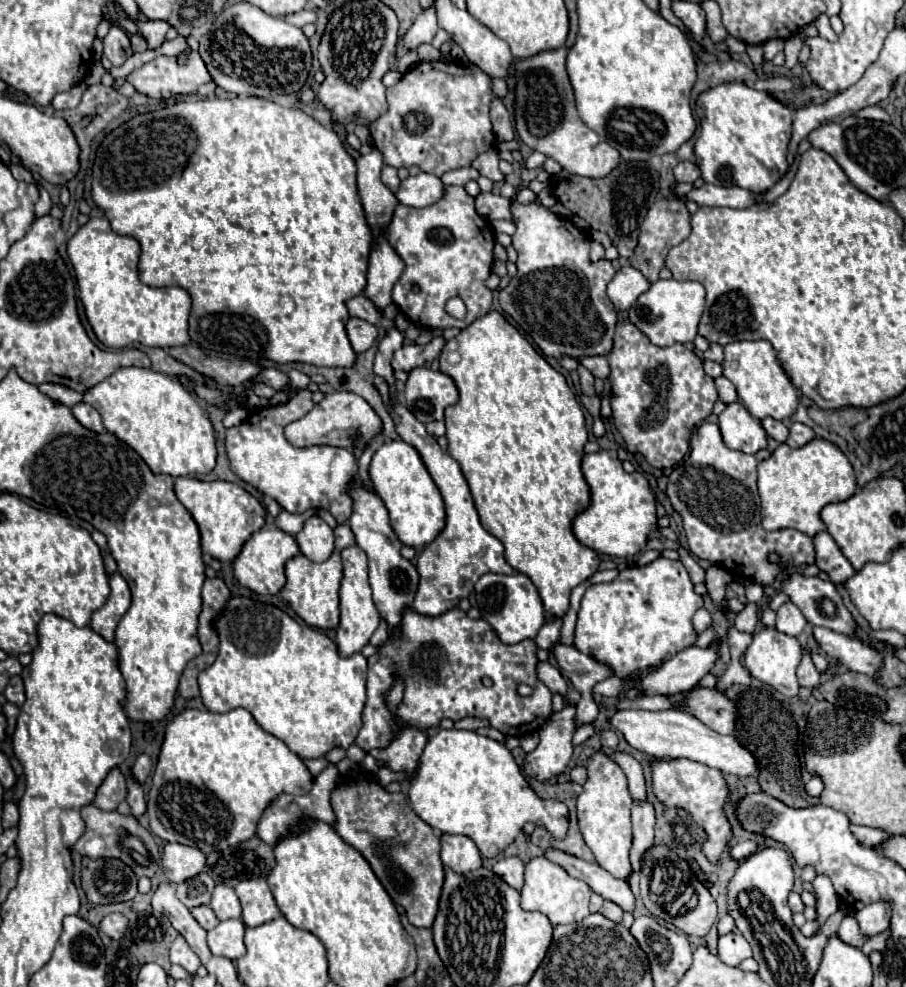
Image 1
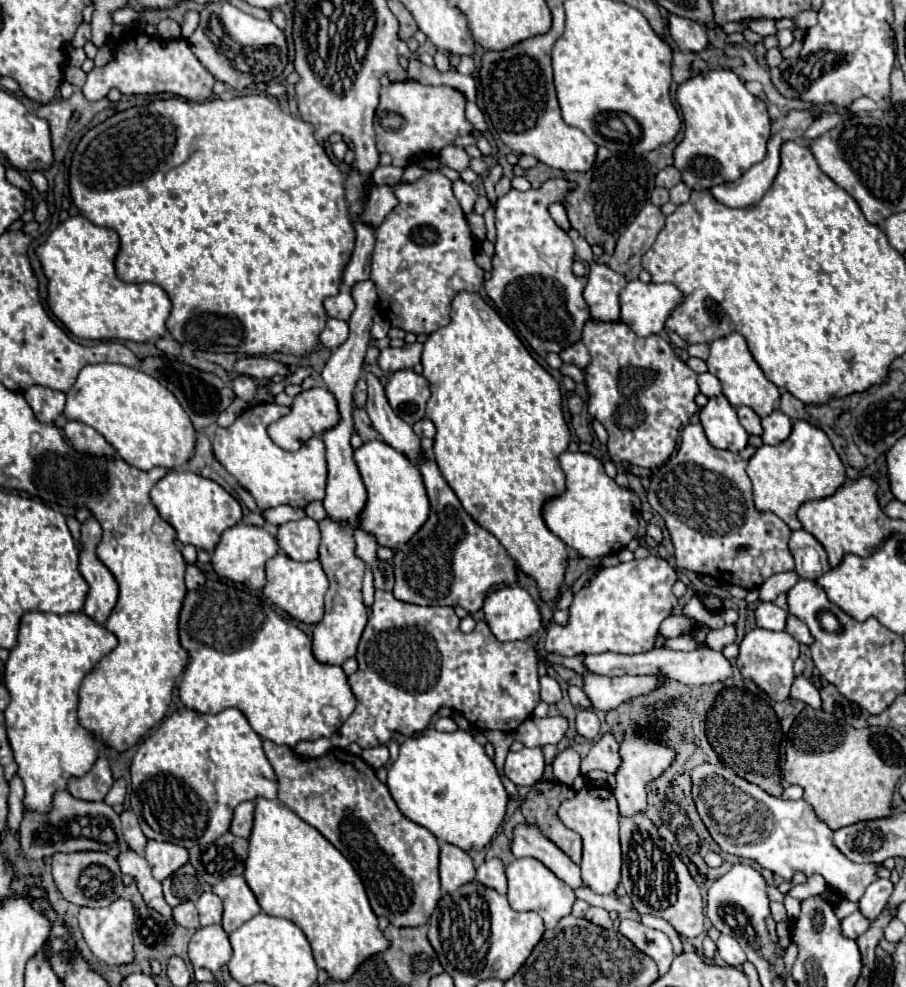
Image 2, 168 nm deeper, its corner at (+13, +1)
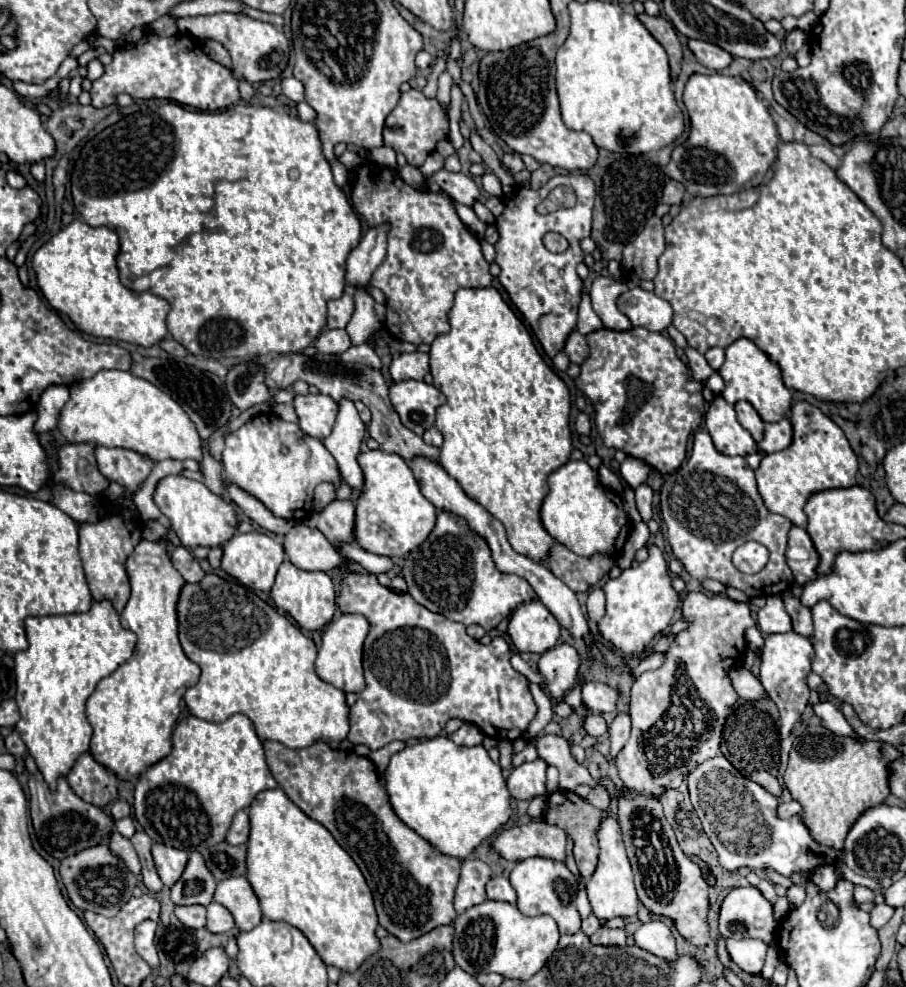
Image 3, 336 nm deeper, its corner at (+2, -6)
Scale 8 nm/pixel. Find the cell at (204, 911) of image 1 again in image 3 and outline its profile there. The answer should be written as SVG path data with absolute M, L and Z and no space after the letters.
M177 906L175 916L189 928L197 930L205 926L205 908L203 906Z

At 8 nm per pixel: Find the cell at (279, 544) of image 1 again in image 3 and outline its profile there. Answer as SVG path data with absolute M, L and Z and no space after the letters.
M249 532L249 534L235 534L229 542L223 544L223 560L221 560L221 568L237 578L241 584L245 584L247 588L255 588L261 592L269 592L277 574L277 568L281 566L281 562L285 560L285 552L283 552L283 544L263 532Z

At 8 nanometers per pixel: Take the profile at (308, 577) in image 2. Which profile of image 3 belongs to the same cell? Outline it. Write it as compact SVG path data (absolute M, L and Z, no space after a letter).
M285 560L279 570L275 584L271 588L271 600L277 608L287 612L297 620L297 624L305 630L319 630L323 628L335 614L337 604L335 604L335 588L331 578L325 572L305 572L293 566L289 560Z

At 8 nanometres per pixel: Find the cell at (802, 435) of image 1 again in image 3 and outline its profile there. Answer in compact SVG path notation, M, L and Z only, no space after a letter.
M783 418L779 422L765 424L765 438L759 442L759 448L769 454L789 448L791 442L793 442L793 426L787 418Z

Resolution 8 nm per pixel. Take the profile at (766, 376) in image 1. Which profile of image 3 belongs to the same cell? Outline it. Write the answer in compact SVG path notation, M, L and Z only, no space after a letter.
M739 338L731 346L727 346L725 362L717 372L725 380L725 390L721 392L721 396L729 404L737 404L741 400L747 400L749 404L753 404L753 408L759 412L759 416L765 422L779 422L781 418L785 418L787 410L791 408L791 392L783 386L781 372L779 372L777 364L771 362L767 358L767 354L763 354L747 338Z

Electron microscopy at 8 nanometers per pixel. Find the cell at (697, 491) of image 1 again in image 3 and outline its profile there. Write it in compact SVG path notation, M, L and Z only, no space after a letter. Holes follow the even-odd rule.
M705 430L695 434L687 466L681 466L663 482L661 514L667 524L667 538L673 554L695 580L703 582L713 578L725 586L739 588L749 598L783 594L793 586L793 572L785 562L787 538L793 524L785 516L773 514L765 508L747 460L743 456L725 456L717 452ZM747 540L761 542L771 554L769 564L755 576L747 576L731 564L735 548Z

